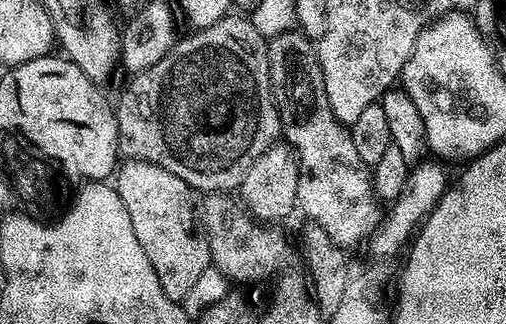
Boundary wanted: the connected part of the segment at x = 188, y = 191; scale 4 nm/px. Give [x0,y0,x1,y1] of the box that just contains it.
[114,160,212,303]

